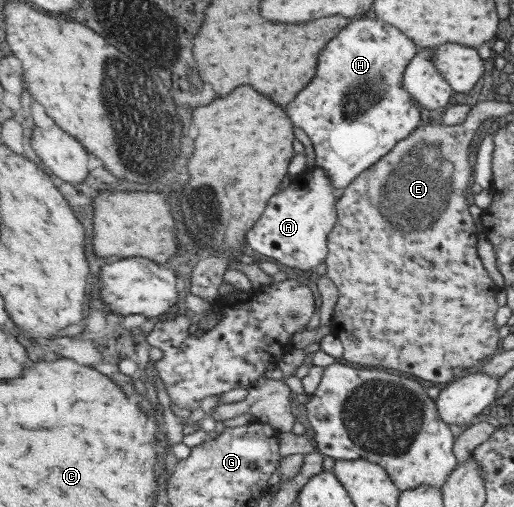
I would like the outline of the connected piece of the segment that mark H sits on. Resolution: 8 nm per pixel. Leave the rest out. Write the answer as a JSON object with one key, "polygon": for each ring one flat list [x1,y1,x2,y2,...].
{"polygon":[[373,18,355,20,325,48,319,74,289,106,293,122,312,139,317,166,326,168,339,192,421,126,421,108,403,84,408,66,419,54,419,45,399,28]]}

